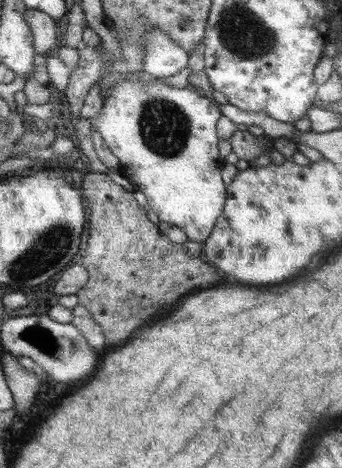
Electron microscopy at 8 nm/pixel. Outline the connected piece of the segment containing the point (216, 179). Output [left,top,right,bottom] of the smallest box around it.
[90,75,227,243]

